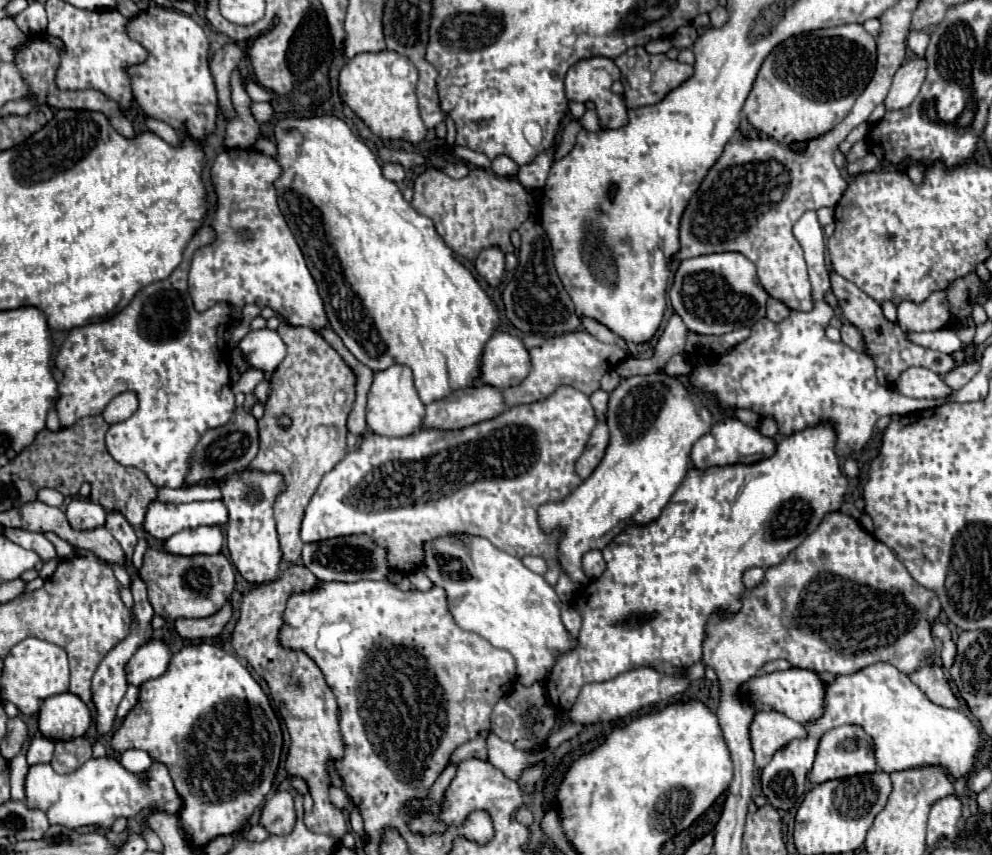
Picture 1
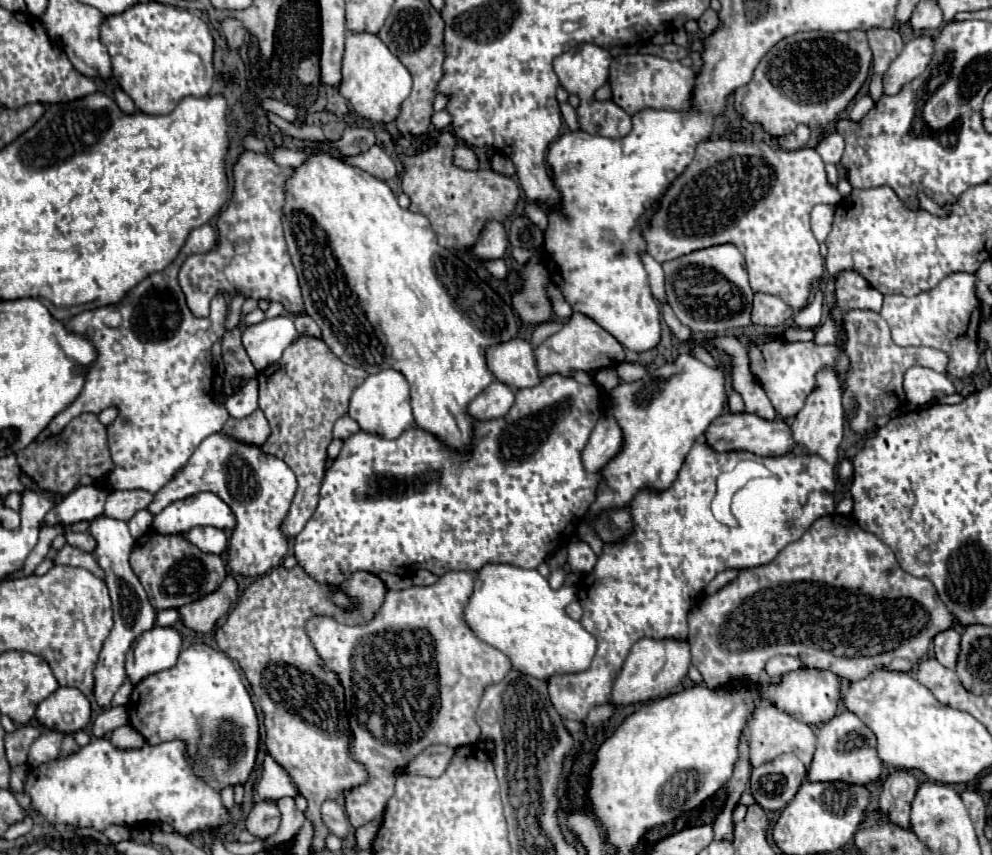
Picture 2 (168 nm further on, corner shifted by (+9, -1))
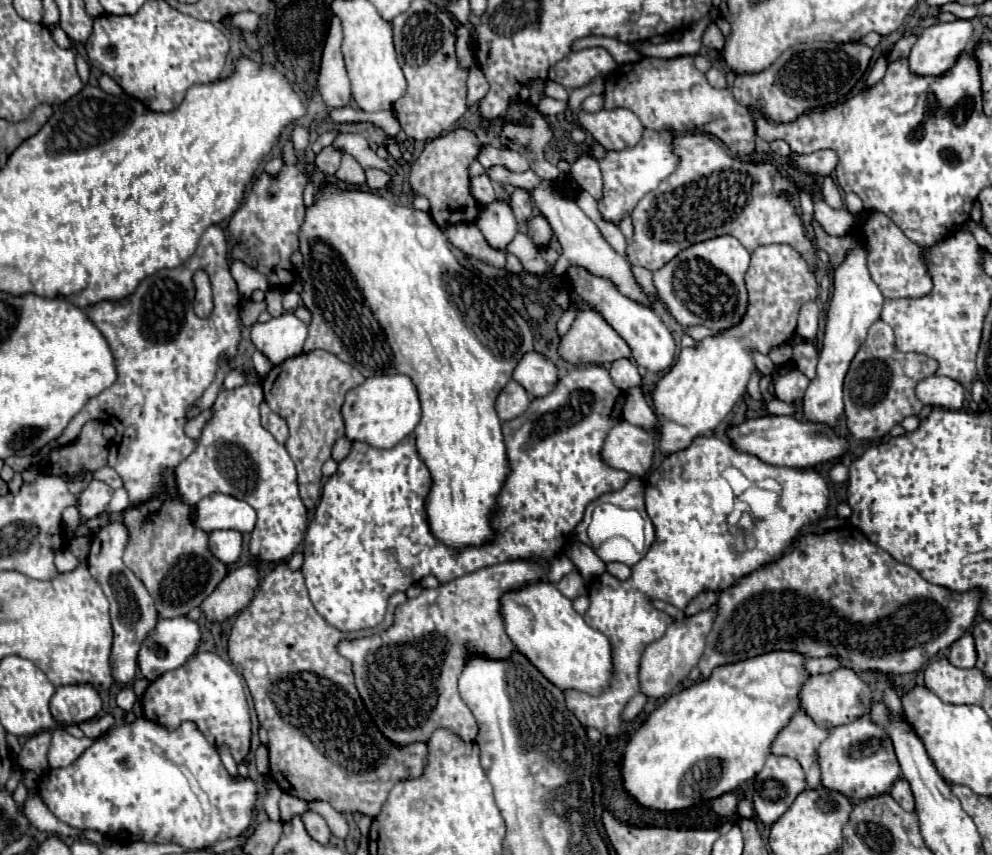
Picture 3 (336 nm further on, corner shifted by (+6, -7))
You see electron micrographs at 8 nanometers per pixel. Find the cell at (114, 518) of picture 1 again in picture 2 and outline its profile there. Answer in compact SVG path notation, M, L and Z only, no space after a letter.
M99 516L91 522L89 534L93 536L93 540L97 544L91 554L105 572L105 584L109 588L109 596L111 596L111 604L113 604L113 622L115 622L111 634L107 636L105 644L103 644L103 650L99 654L99 662L95 668L95 700L99 706L107 708L111 704L113 694L125 682L125 656L127 656L133 640L137 636L141 636L145 630L151 630L155 626L157 612L149 604L145 588L141 586L139 578L133 574L133 570L129 566L129 554L133 550L135 540L129 534L127 522Z

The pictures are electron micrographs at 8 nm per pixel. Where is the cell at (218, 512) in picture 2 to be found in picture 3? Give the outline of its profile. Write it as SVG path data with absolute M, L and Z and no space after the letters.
M226 494L206 496L194 506L194 526L204 532L238 530L242 534L248 534L252 532L254 524L254 508Z

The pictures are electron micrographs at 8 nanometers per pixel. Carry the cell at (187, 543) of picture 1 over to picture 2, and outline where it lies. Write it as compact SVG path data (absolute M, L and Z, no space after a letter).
M197 526L187 532L187 538L207 554L221 554L229 544L225 530L213 526Z

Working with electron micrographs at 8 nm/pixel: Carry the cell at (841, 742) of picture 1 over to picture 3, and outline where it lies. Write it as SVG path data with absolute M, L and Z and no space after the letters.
M860 716L850 724L832 728L828 738L820 744L818 764L822 772L822 786L842 792L850 800L866 800L886 794L900 778L900 764L888 732L876 726L868 716Z

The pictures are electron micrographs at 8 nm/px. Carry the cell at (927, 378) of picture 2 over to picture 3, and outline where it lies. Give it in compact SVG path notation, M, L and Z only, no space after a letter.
M930 376L918 382L916 396L922 404L960 410L964 404L964 388L946 376Z

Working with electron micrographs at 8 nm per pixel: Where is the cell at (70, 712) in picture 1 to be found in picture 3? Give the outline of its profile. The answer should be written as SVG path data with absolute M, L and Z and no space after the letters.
M90 684L60 686L50 700L50 712L58 726L88 722L100 712L100 708L102 700Z

